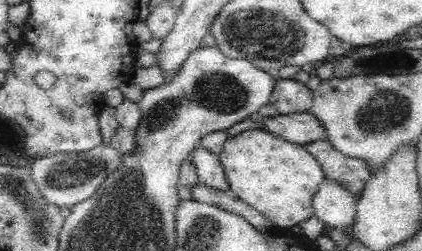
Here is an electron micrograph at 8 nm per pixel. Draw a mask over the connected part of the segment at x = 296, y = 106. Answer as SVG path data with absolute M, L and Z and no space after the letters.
M280 80L275 82L275 90L271 96L273 104L279 115L307 114L313 105L313 91L295 80Z

